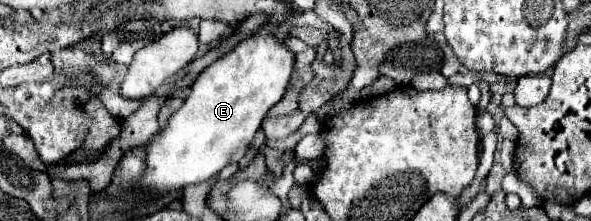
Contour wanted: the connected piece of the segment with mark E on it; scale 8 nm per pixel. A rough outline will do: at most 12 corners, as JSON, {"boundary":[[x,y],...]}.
{"boundary":[[266,21],[198,75],[148,147],[166,193],[244,157],[294,53]]}

